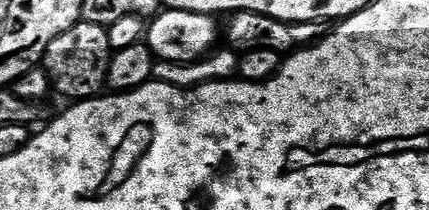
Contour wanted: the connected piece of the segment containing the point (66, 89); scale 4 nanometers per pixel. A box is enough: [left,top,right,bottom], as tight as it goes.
[40,20,111,100]

